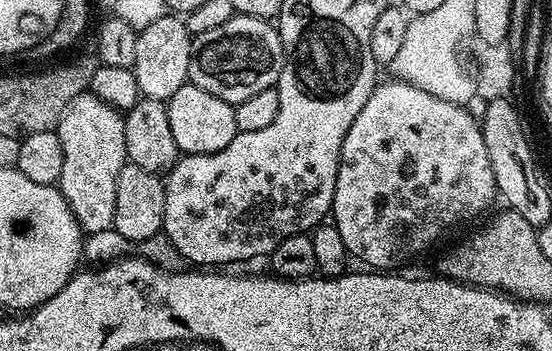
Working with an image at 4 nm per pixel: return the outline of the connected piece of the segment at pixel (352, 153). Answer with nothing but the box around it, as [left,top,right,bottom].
[331,81,499,269]

